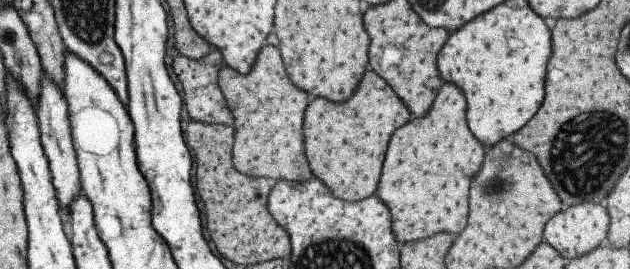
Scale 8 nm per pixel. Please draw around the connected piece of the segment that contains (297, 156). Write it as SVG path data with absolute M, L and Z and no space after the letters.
M263 45L247 75L236 73L235 69L223 63L217 79L219 90L233 117L233 168L250 177L271 177L275 182L303 182L311 178L312 172L305 161L301 143L301 117L307 105L307 95L289 83L279 51Z

